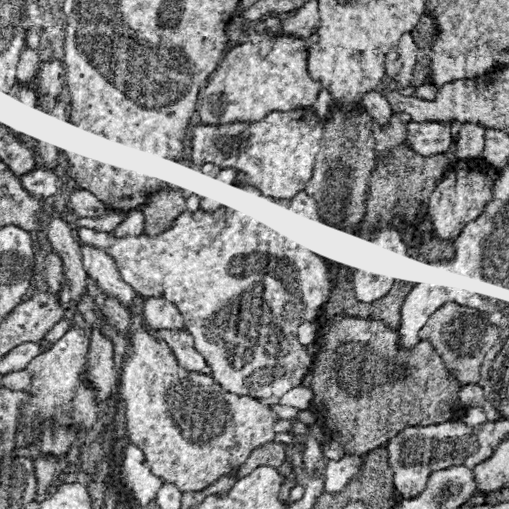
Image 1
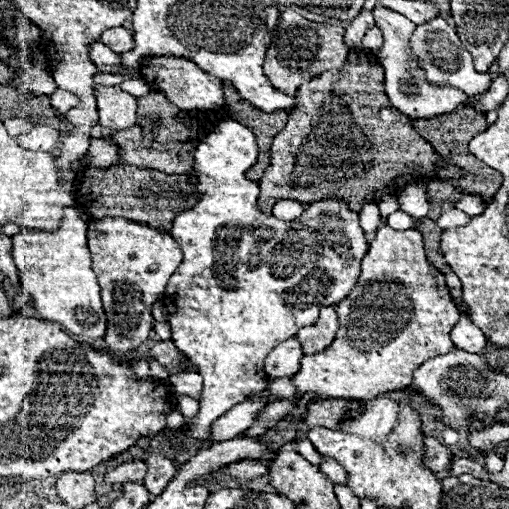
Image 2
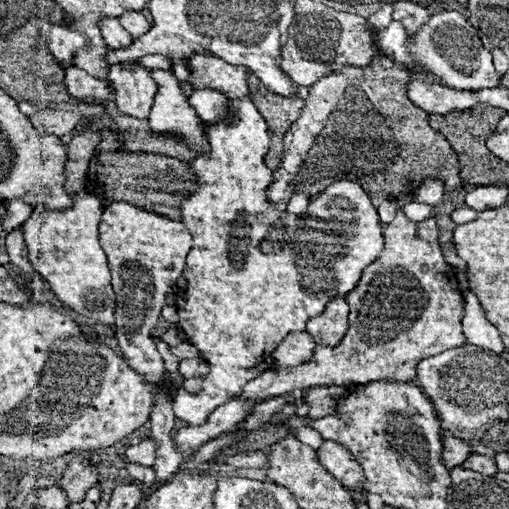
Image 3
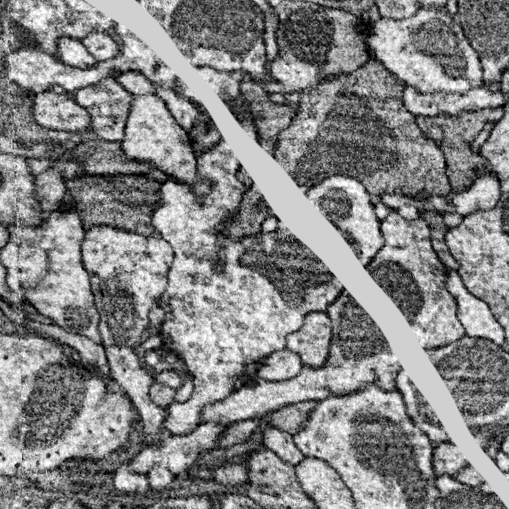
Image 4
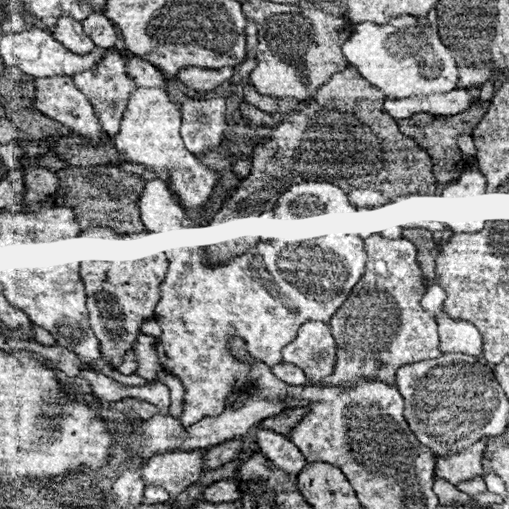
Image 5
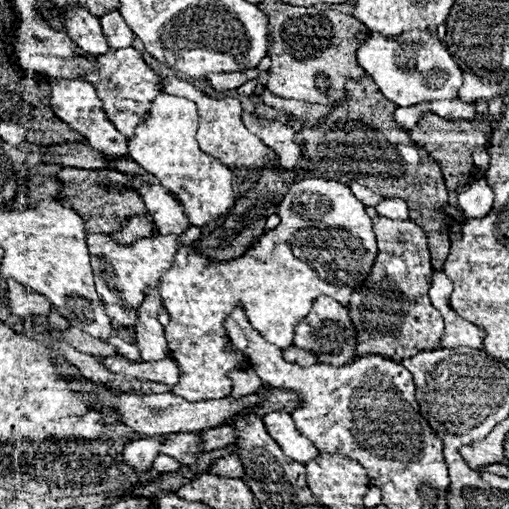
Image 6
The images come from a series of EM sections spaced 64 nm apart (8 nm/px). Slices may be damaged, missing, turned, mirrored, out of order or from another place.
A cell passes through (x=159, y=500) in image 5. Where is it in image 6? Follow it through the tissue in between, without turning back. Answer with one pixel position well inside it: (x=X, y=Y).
(x=166, y=465)

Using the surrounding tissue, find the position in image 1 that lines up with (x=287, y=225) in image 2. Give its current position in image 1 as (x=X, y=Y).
(x=292, y=329)

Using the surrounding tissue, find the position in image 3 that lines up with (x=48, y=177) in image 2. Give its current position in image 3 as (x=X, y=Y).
(x=64, y=161)

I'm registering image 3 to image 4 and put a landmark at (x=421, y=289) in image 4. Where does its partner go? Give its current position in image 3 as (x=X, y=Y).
(x=425, y=290)

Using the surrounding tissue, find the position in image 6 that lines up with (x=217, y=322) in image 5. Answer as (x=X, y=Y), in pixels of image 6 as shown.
(x=225, y=310)

